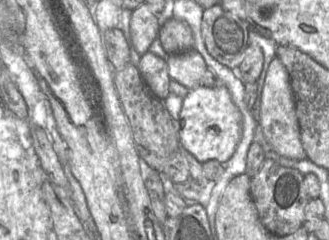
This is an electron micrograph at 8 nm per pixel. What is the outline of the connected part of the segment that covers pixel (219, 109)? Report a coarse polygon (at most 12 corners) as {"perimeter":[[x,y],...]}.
{"perimeter":[[225,85],[190,89],[180,147],[199,162],[226,163],[241,113]]}

